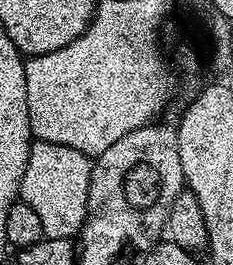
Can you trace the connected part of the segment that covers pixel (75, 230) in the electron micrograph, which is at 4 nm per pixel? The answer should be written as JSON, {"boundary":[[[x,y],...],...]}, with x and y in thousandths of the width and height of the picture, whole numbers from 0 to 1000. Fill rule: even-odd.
{"boundary":[[[189,528],[142,536],[86,687],[82,747],[163,811],[172,875],[193,898],[309,902],[356,868],[395,630],[391,596],[309,555]]]}

